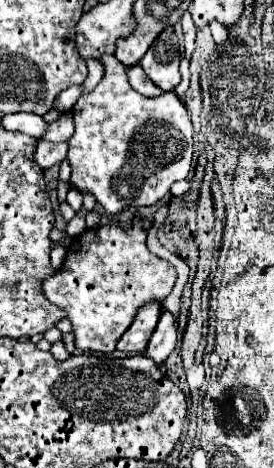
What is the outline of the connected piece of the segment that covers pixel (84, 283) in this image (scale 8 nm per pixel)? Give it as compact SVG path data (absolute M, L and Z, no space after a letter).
M139 217L133 219L131 231L125 231L119 225L87 229L73 237L59 273L45 279L43 291L51 303L67 311L79 351L113 353L117 341L129 329L139 305L153 299L163 301L171 293L177 271L171 263L151 253L145 239L147 233L141 229Z

